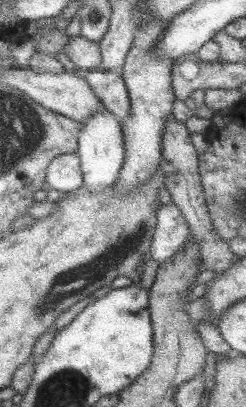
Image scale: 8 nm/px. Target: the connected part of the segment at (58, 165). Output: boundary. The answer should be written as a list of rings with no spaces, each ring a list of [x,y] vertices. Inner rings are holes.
[[[67,153],[56,156],[47,167],[46,181],[53,190],[71,193],[83,184],[83,171],[79,155]]]

